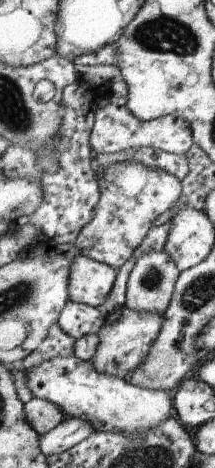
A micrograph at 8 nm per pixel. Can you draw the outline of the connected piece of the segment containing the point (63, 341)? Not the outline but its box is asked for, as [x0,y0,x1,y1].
[23,323,78,370]

